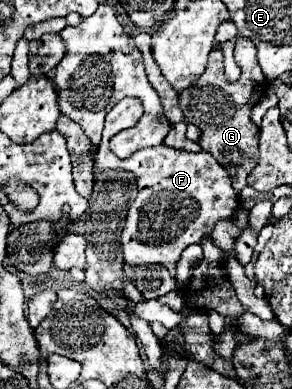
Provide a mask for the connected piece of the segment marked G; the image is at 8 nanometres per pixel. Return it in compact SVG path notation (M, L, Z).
M246 37L236 39L234 57L236 57L236 63L240 63L242 67L242 75L236 83L230 83L224 79L222 55L218 49L214 49L210 53L208 67L200 75L200 79L192 87L188 87L188 91L180 93L180 107L184 111L186 121L210 119L198 125L202 129L200 147L204 151L210 151L216 157L216 161L228 171L232 179L232 187L238 195L246 187L248 173L258 163L258 127L252 123L250 113L252 113L252 107L260 101L260 97L266 93L266 77L256 61L256 45L250 39Z

